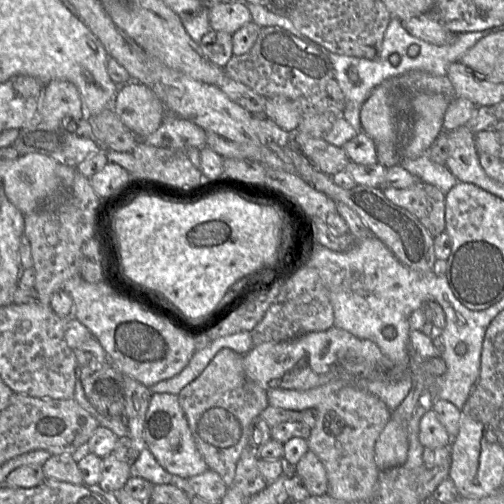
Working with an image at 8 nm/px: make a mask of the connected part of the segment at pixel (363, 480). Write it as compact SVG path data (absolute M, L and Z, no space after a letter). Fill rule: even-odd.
M351 385L342 387L315 409L316 423L311 428L307 443L309 450L325 467L328 479L326 494L349 502L369 500L380 472L374 458L375 443L387 425L391 411L374 394Z

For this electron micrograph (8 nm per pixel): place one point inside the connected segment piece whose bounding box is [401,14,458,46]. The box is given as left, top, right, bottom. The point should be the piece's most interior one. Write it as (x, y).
(425, 27)

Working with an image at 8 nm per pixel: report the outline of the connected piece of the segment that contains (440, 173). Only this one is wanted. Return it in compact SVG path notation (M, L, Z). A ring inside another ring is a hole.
M427 154L416 159L404 159L400 165L417 176L420 181L438 187L444 194L447 194L458 183L446 165L434 162Z

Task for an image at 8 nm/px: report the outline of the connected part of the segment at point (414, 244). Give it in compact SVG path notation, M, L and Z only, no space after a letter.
M314 169L312 174L312 186L334 201L343 202L353 209L372 234L380 239L402 264L419 272L433 271L437 260L434 237L412 213L389 201L381 188L357 184L351 189L343 189L334 183L332 176L317 169Z

